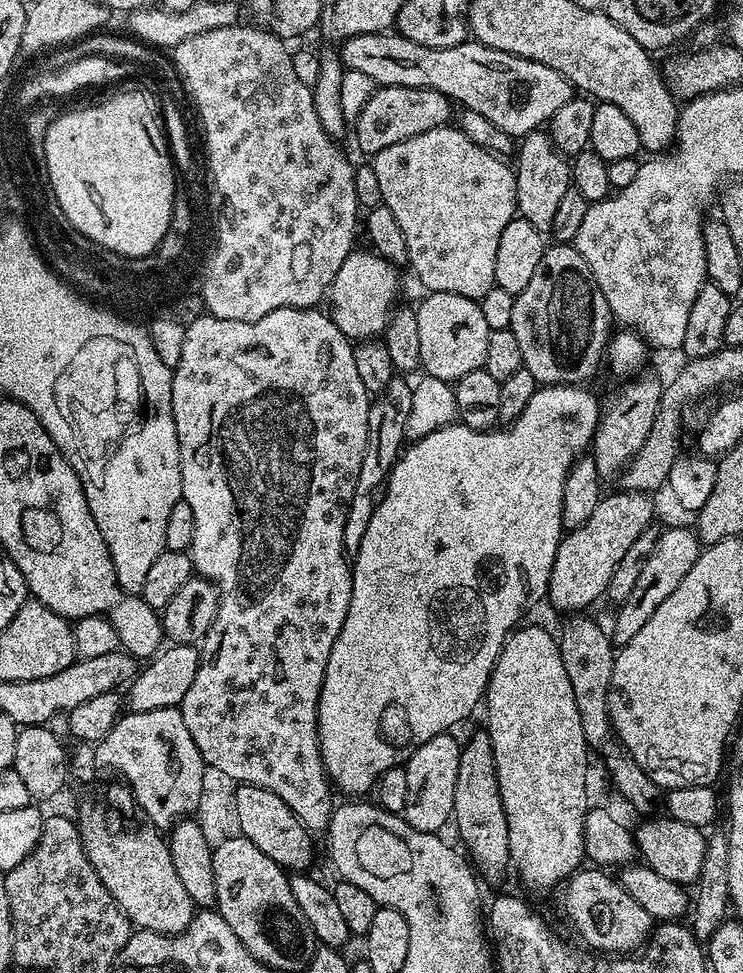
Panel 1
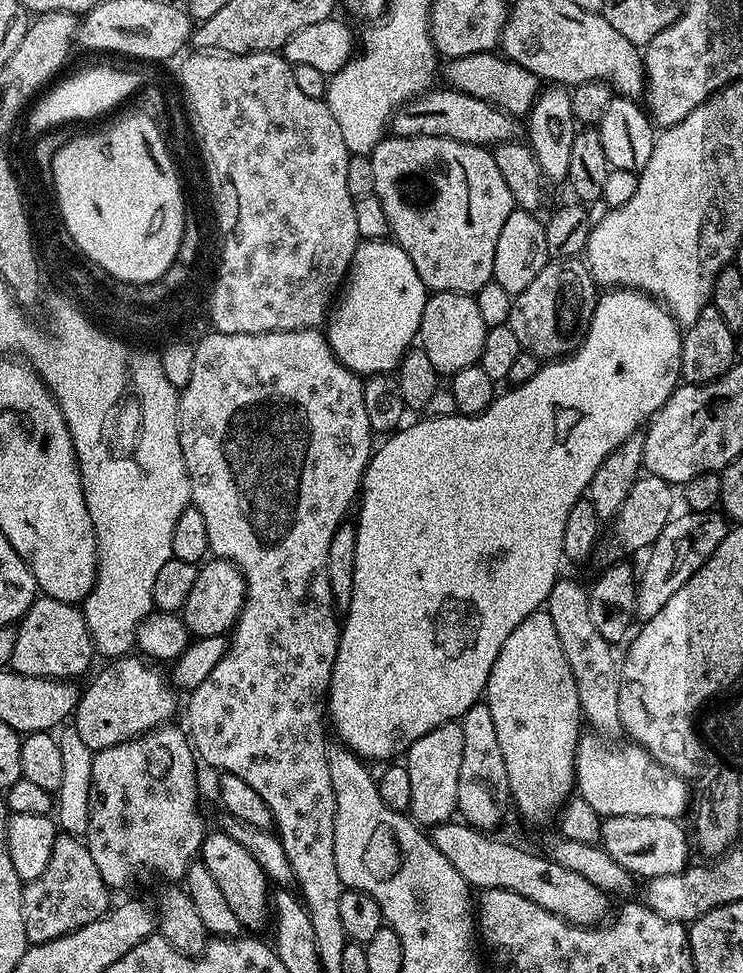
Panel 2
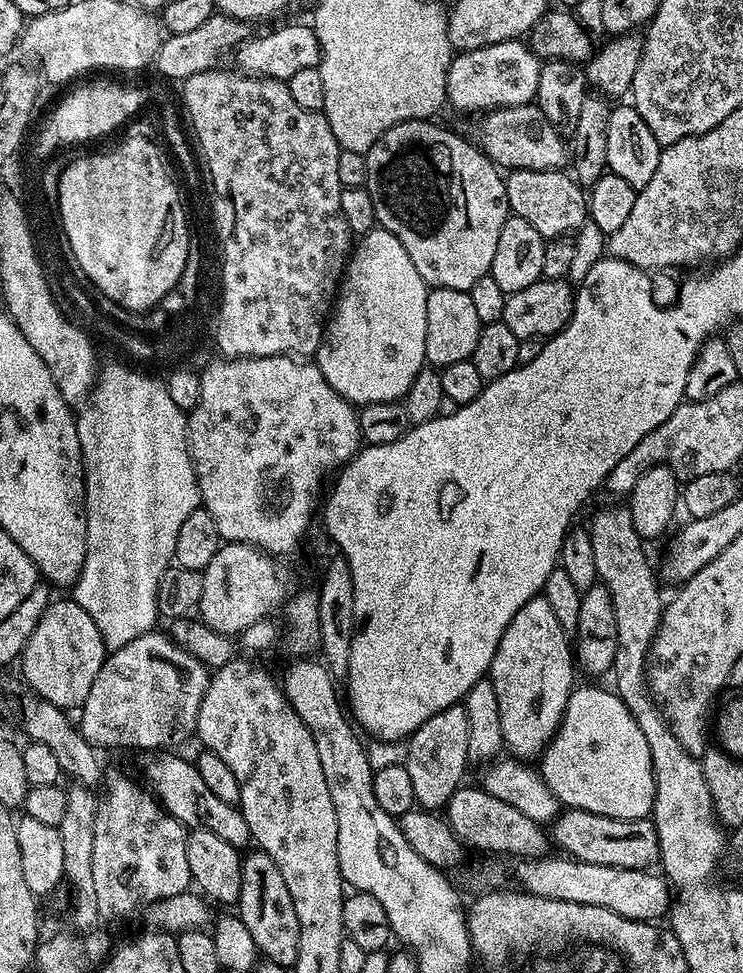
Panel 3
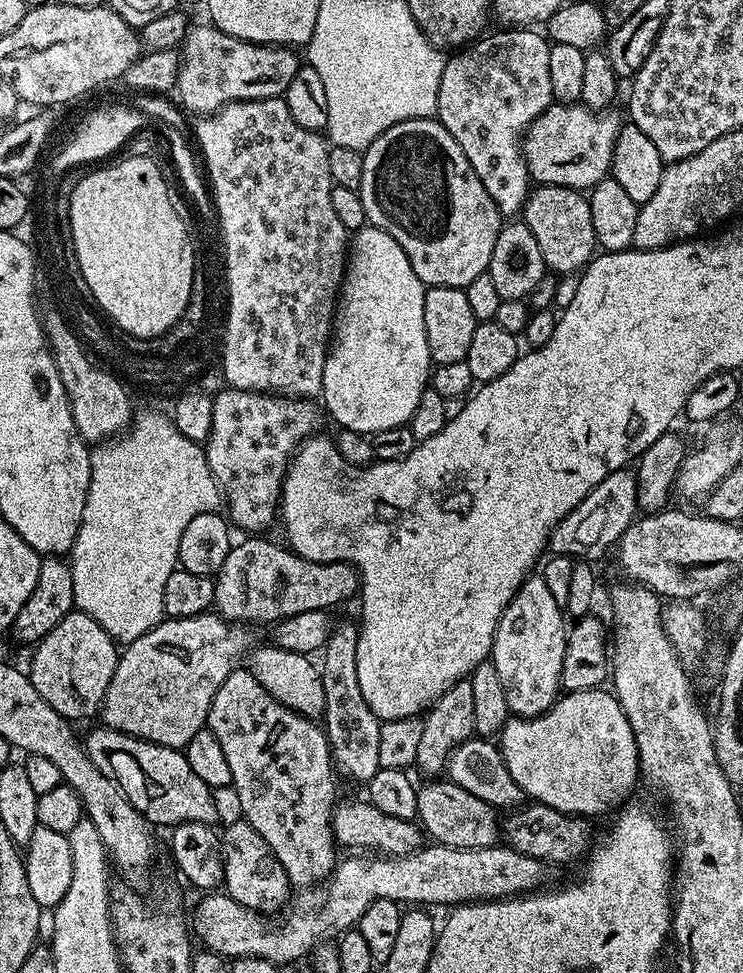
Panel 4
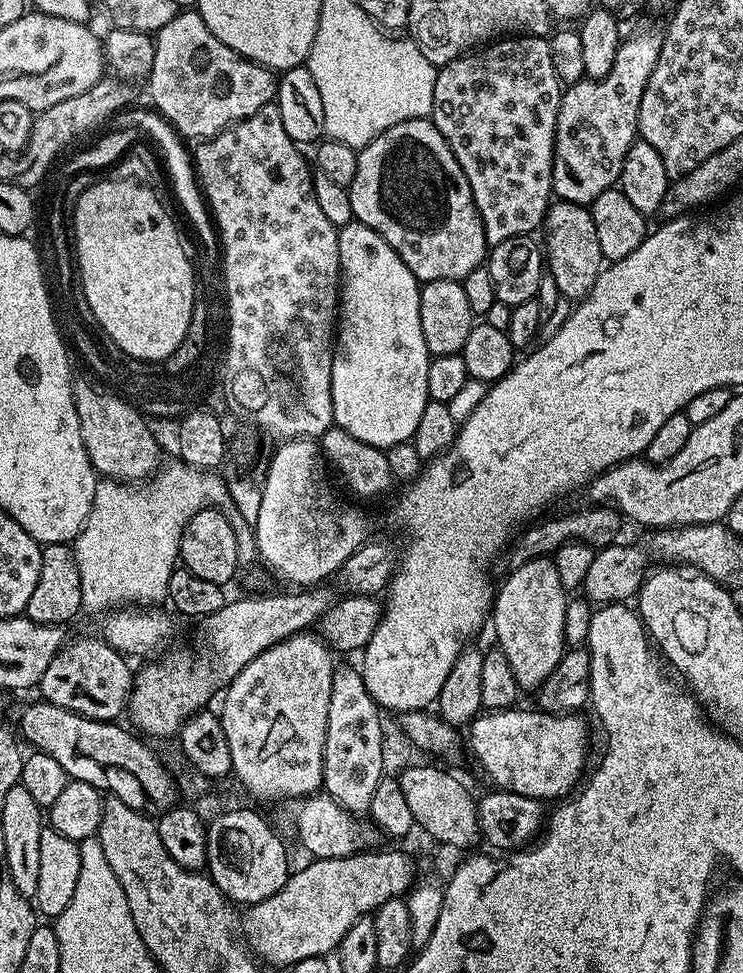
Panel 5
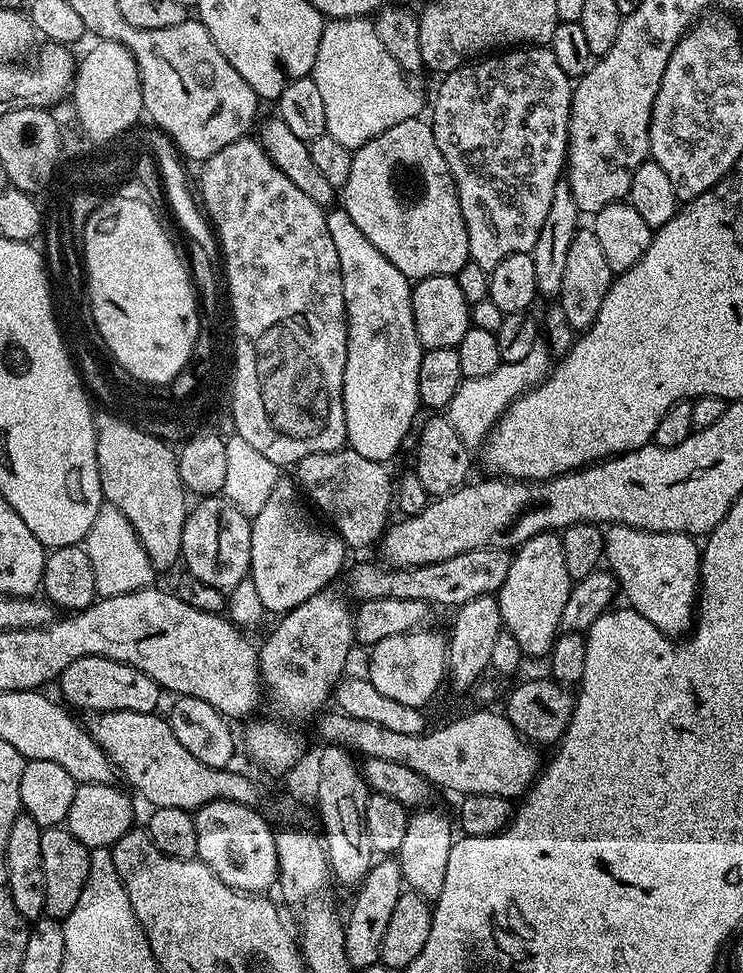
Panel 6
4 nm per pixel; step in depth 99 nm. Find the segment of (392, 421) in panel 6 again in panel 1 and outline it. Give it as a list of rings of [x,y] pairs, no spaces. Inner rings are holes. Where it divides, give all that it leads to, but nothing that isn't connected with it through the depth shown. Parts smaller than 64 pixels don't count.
[[[354,250],[346,262],[338,266],[338,274],[334,274],[334,282],[328,289],[326,308],[347,340],[371,341],[387,328],[388,318],[397,303],[396,291],[400,288],[400,276],[396,272],[399,272],[397,265],[371,250]]]

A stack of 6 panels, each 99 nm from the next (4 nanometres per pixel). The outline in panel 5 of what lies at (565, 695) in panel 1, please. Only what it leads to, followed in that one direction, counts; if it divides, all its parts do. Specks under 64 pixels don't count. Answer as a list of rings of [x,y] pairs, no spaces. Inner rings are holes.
[[[548,556],[525,560],[522,564],[517,564],[511,569],[513,572],[504,580],[504,585],[499,585],[494,596],[494,603],[490,613],[490,628],[496,631],[495,643],[506,654],[506,662],[510,662],[510,670],[514,670],[514,678],[522,690],[535,690],[540,687],[546,678],[558,666],[558,662],[564,657],[566,645],[564,643],[564,631],[562,621],[566,619],[566,606],[569,597],[558,582],[558,570],[554,562]]]

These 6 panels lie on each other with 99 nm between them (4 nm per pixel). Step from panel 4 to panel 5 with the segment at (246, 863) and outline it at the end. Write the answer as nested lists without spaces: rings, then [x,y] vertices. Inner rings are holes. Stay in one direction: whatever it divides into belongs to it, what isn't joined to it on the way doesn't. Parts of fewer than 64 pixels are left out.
[[[232,808],[221,816],[207,821],[208,862],[207,875],[218,886],[218,890],[229,901],[265,900],[287,882],[290,875],[288,852],[280,836],[252,808]]]

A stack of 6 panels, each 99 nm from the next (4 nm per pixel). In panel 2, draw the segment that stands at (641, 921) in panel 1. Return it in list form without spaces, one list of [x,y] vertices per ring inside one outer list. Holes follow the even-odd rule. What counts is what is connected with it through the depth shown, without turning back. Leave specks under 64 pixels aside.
[[[463,822],[435,825],[430,835],[434,846],[442,850],[450,866],[454,866],[473,889],[497,888],[517,892],[522,898],[530,898],[530,902],[542,906],[542,910],[550,910],[571,924],[595,926],[609,915],[610,900],[605,892],[598,890],[594,882],[586,882],[582,874],[574,874],[574,870],[566,870],[566,866],[553,864],[547,855],[535,856],[508,840],[491,840],[493,837],[489,833]]]

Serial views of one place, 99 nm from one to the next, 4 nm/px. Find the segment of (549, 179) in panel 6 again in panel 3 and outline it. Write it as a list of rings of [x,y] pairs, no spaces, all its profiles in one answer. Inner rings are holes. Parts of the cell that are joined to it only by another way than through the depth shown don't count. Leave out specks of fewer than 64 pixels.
[[[523,39],[494,42],[494,46],[482,46],[478,50],[456,52],[446,78],[447,103],[453,104],[460,112],[483,114],[494,108],[509,108],[519,104],[531,104],[538,90],[538,74],[542,61],[534,55],[531,47]]]

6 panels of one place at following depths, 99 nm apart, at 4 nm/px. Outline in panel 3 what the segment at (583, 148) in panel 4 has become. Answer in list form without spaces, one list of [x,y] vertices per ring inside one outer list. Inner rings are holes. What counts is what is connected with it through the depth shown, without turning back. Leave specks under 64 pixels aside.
[[[536,103],[519,104],[509,108],[494,108],[479,117],[481,152],[491,158],[492,163],[504,170],[560,170],[569,163],[570,148],[565,137],[550,122]]]

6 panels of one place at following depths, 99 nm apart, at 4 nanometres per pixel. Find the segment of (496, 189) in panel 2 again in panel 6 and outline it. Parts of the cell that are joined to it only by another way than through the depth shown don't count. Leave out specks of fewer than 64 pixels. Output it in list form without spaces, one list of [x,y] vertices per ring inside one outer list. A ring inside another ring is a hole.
[[[417,118],[398,122],[398,126],[390,126],[390,130],[378,134],[378,138],[366,142],[361,148],[353,151],[350,178],[346,178],[342,189],[342,207],[346,210],[346,214],[350,214],[350,218],[354,218],[354,226],[358,226],[358,230],[362,230],[362,234],[366,234],[366,238],[370,238],[375,249],[380,250],[390,262],[394,262],[394,266],[398,266],[398,270],[402,270],[402,274],[407,276],[409,281],[415,282],[431,276],[455,276],[462,270],[464,264],[469,263],[466,222],[462,218],[462,210],[456,197],[456,183],[450,174],[450,166],[446,166],[446,158],[442,158],[442,150],[438,150],[438,142],[434,142],[432,126],[427,119]]]

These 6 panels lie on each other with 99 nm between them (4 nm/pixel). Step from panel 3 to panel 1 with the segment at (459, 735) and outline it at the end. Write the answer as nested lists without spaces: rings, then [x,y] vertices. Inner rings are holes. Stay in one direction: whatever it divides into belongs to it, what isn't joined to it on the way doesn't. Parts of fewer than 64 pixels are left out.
[[[452,734],[435,736],[430,742],[422,742],[406,765],[406,806],[402,813],[404,821],[419,832],[441,831],[444,823],[452,820],[454,810],[454,782],[458,782],[458,762],[462,744]]]

